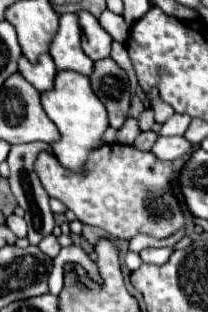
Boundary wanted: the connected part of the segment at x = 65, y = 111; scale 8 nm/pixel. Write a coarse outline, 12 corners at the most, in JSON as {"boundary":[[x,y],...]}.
{"boundary":[[59,71],[41,93],[69,171],[105,145],[109,115],[89,79]]}

